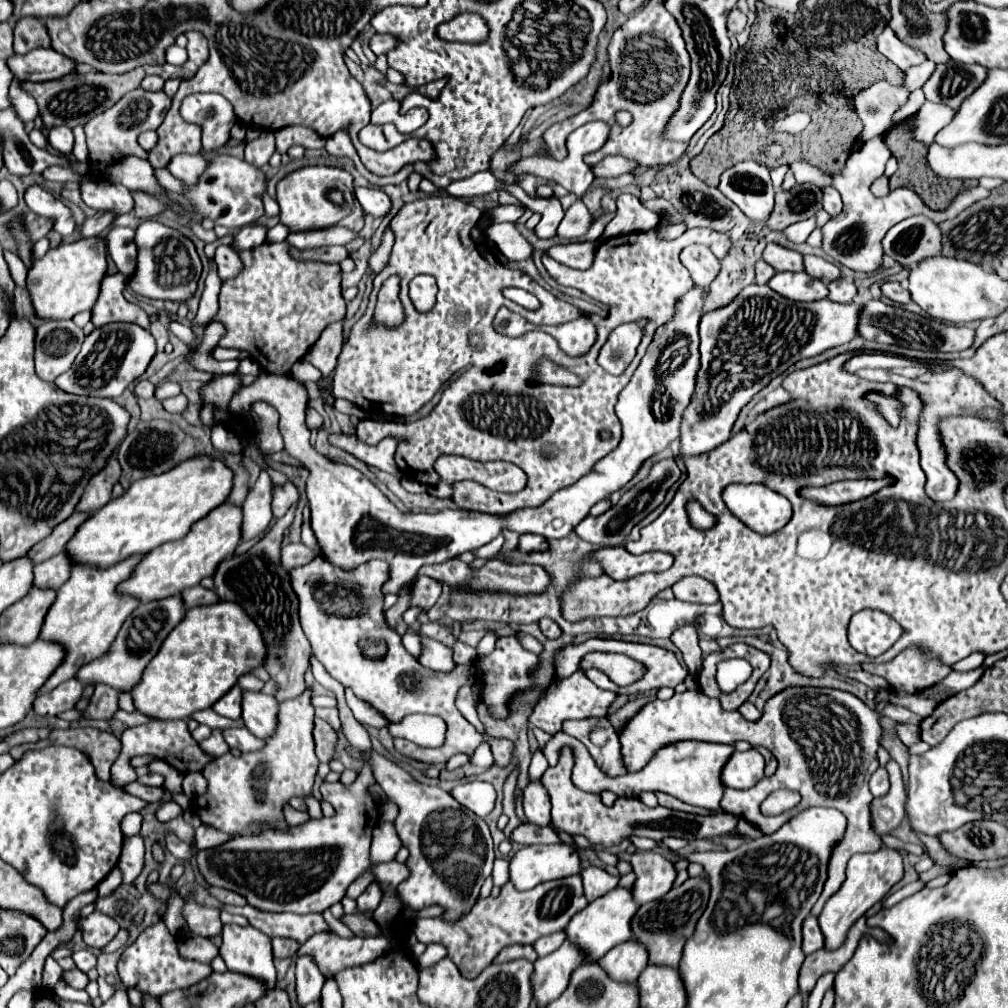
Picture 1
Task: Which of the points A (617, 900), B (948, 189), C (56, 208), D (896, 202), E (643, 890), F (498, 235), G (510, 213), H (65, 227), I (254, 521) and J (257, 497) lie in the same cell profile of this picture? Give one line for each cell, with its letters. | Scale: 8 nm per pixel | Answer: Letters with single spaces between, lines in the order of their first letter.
A
B
C H
D
E
F
G
I J

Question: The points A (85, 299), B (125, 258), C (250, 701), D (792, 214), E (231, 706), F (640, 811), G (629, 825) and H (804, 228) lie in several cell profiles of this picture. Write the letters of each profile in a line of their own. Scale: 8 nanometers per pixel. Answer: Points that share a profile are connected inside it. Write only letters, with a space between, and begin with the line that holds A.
A
B
C
D
E
F G
H

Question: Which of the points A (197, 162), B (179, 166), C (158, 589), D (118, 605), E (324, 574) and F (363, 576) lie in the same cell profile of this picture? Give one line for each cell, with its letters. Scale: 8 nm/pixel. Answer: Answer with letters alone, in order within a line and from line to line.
A B
C
D
E F

